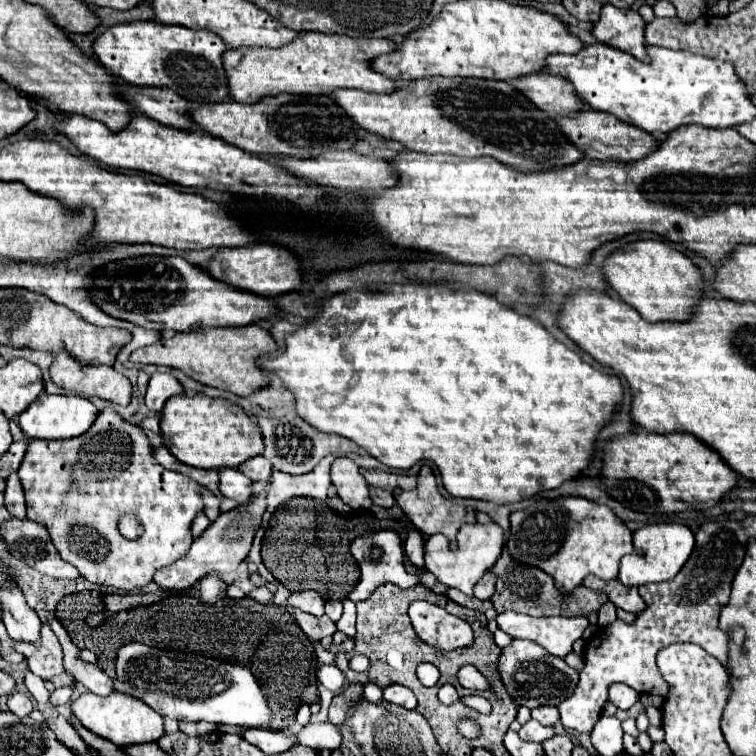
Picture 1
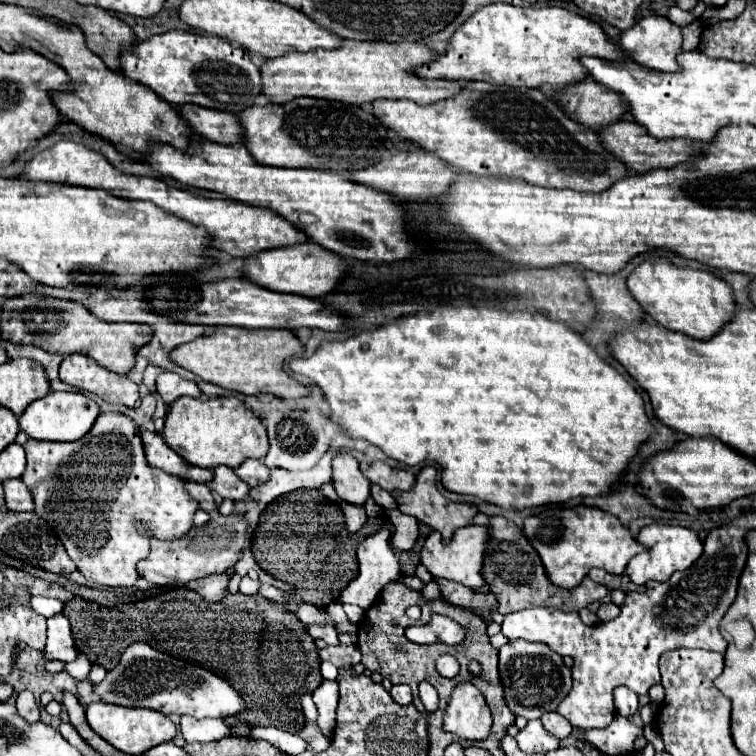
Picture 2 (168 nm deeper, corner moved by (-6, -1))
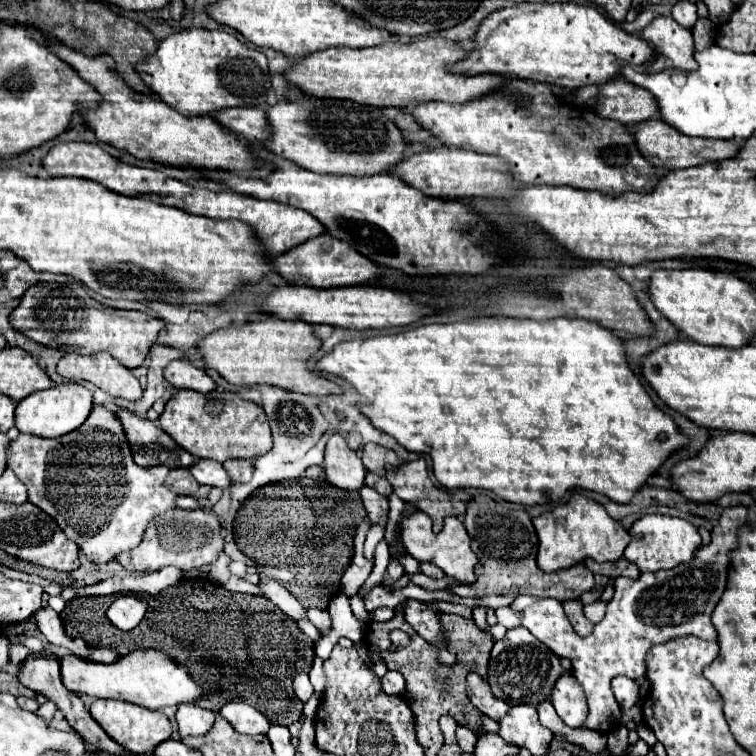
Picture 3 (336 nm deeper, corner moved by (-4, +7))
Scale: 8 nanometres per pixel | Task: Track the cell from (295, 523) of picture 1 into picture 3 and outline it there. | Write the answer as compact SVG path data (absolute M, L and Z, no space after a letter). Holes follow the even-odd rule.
M262 487L256 493L252 493L242 505L242 509L238 511L238 517L234 521L234 537L236 537L240 551L246 557L254 559L258 565L264 565L264 567L286 565L286 569L290 569L292 573L304 575L306 589L302 597L296 597L296 599L300 599L304 607L326 609L332 595L340 593L340 575L348 569L348 565L352 563L352 555L354 555L354 545L352 545L354 531L352 529L358 527L364 515L366 511L360 503L358 493L334 491L334 497L300 501L300 499L288 499L288 497L270 497L268 487Z

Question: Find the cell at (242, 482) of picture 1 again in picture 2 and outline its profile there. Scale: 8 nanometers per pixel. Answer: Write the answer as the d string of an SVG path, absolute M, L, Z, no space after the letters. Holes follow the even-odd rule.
M216 467L214 479L208 481L208 487L214 493L218 493L220 497L226 497L226 499L232 499L232 501L244 499L250 491L250 487L242 479L238 479L230 467Z

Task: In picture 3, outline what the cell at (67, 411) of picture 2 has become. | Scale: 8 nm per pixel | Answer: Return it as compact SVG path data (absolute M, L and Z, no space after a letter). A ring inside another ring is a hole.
M62 383L44 391L36 391L22 399L16 407L16 427L20 433L38 437L62 437L80 427L92 411L92 393L78 383Z

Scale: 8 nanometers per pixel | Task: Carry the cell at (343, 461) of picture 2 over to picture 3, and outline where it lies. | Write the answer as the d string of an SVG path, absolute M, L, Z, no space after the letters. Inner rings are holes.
M342 435L330 437L326 445L324 471L326 471L326 479L334 487L340 487L344 491L360 491L366 477L362 459L348 447Z

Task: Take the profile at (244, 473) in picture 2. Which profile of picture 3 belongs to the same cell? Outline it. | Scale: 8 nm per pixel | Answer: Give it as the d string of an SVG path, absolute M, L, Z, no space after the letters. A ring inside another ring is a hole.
M228 459L224 461L224 469L228 471L234 483L250 481L254 475L254 461L252 459Z

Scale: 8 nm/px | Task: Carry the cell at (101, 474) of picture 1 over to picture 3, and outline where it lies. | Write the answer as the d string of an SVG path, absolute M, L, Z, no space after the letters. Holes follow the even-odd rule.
M94 405L90 417L82 423L82 427L62 437L44 439L20 433L18 439L10 443L8 467L28 487L28 501L46 511L50 517L54 517L60 529L66 533L66 537L72 539L88 557L88 561L96 565L114 561L118 553L138 547L148 523L176 507L176 495L164 485L164 479L168 477L170 469L164 465L136 465L122 423L118 421L114 411L102 405Z

